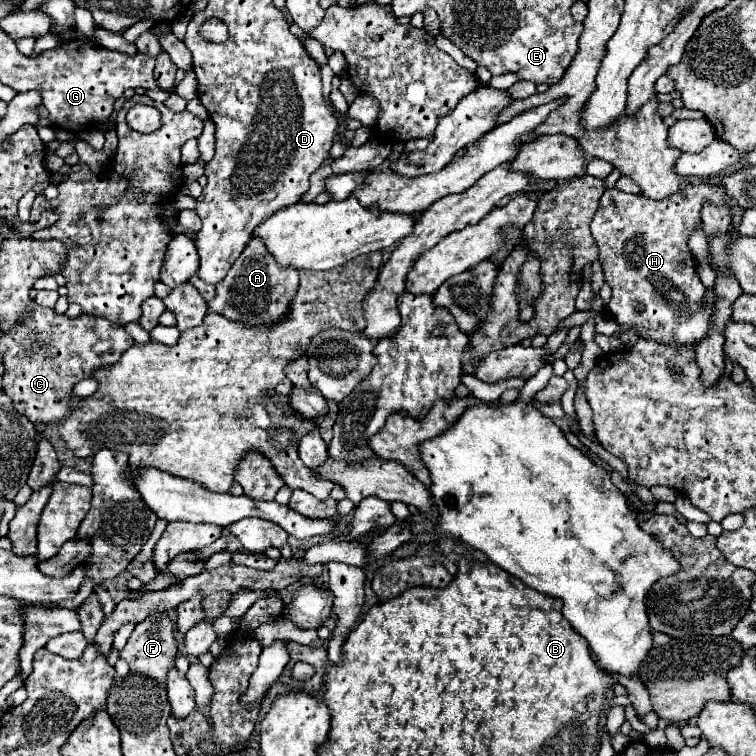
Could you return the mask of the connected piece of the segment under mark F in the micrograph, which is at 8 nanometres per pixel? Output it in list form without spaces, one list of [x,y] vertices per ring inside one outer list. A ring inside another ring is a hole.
[[[166,611],[150,615],[146,621],[138,623],[126,643],[126,647],[120,651],[120,659],[124,659],[130,665],[132,673],[148,675],[160,683],[166,681],[168,671],[174,667],[174,657],[178,651],[178,641],[176,641],[176,629]]]

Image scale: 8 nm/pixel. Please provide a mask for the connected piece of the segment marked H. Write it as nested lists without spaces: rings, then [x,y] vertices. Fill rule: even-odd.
[[[708,183],[688,185],[660,201],[622,193],[616,187],[604,191],[590,227],[600,249],[598,259],[602,261],[606,283],[612,287],[612,299],[606,309],[620,325],[620,333],[634,329],[638,337],[664,345],[698,345],[706,339],[712,305],[704,305],[704,289],[688,249],[688,237],[700,225],[704,201],[724,205],[728,195],[720,185]]]

